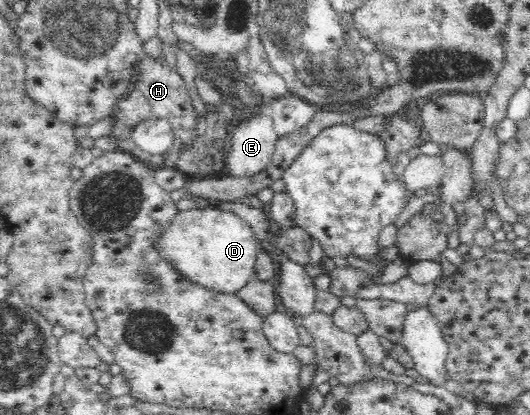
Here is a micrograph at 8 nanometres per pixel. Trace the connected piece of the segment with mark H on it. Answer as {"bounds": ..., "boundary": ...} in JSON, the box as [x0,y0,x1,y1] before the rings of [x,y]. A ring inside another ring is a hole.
{"bounds":[111,54,199,172],"boundary":[[[145,54],[139,58],[139,64],[135,66],[136,74],[133,79],[133,87],[123,98],[115,102],[113,106],[113,118],[115,118],[115,128],[111,132],[113,138],[117,138],[117,144],[121,150],[129,152],[131,157],[141,160],[149,169],[154,172],[157,169],[170,168],[175,169],[179,161],[181,151],[191,147],[196,140],[196,127],[199,114],[193,108],[192,99],[187,90],[187,84],[177,71],[169,67],[165,57],[151,57]],[[149,118],[163,118],[173,127],[174,144],[170,150],[164,154],[149,154],[133,143],[133,130],[137,124],[149,120]]]}

